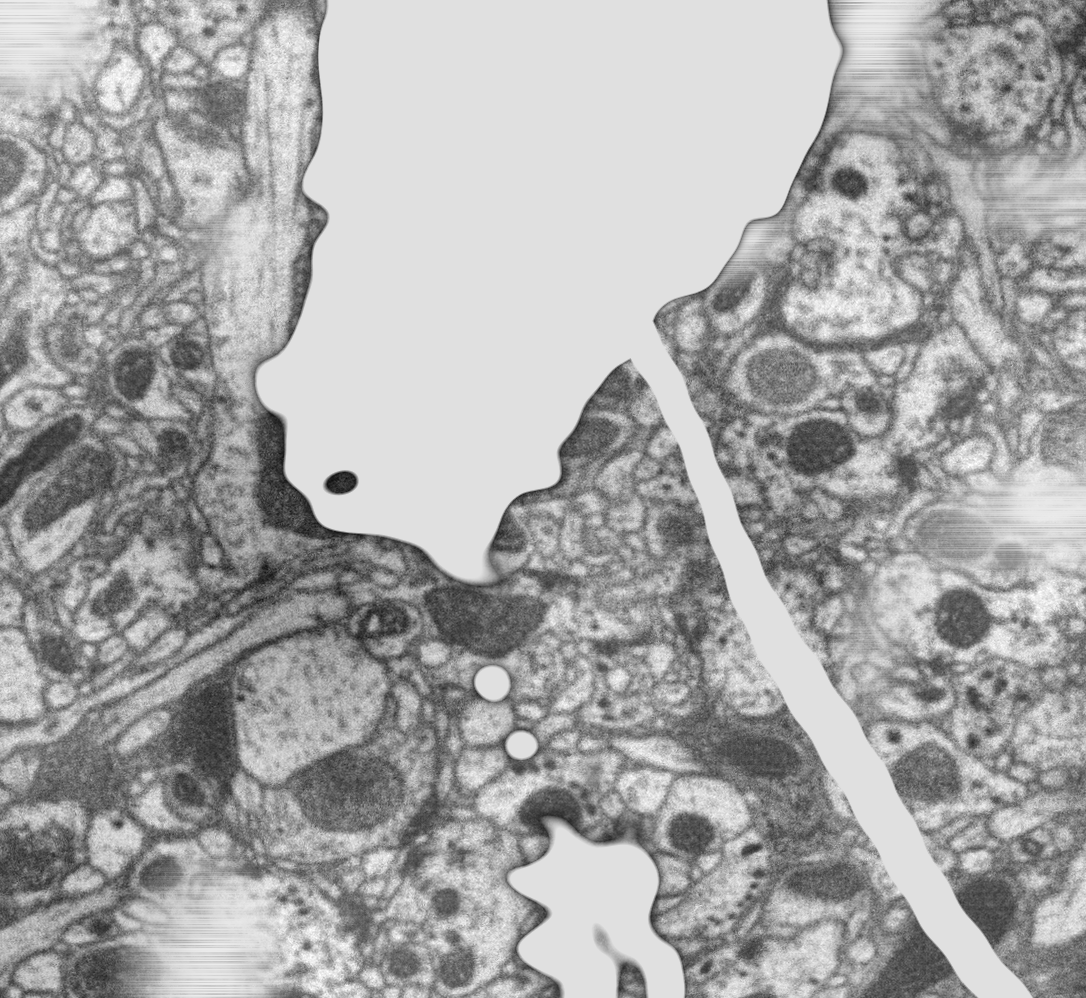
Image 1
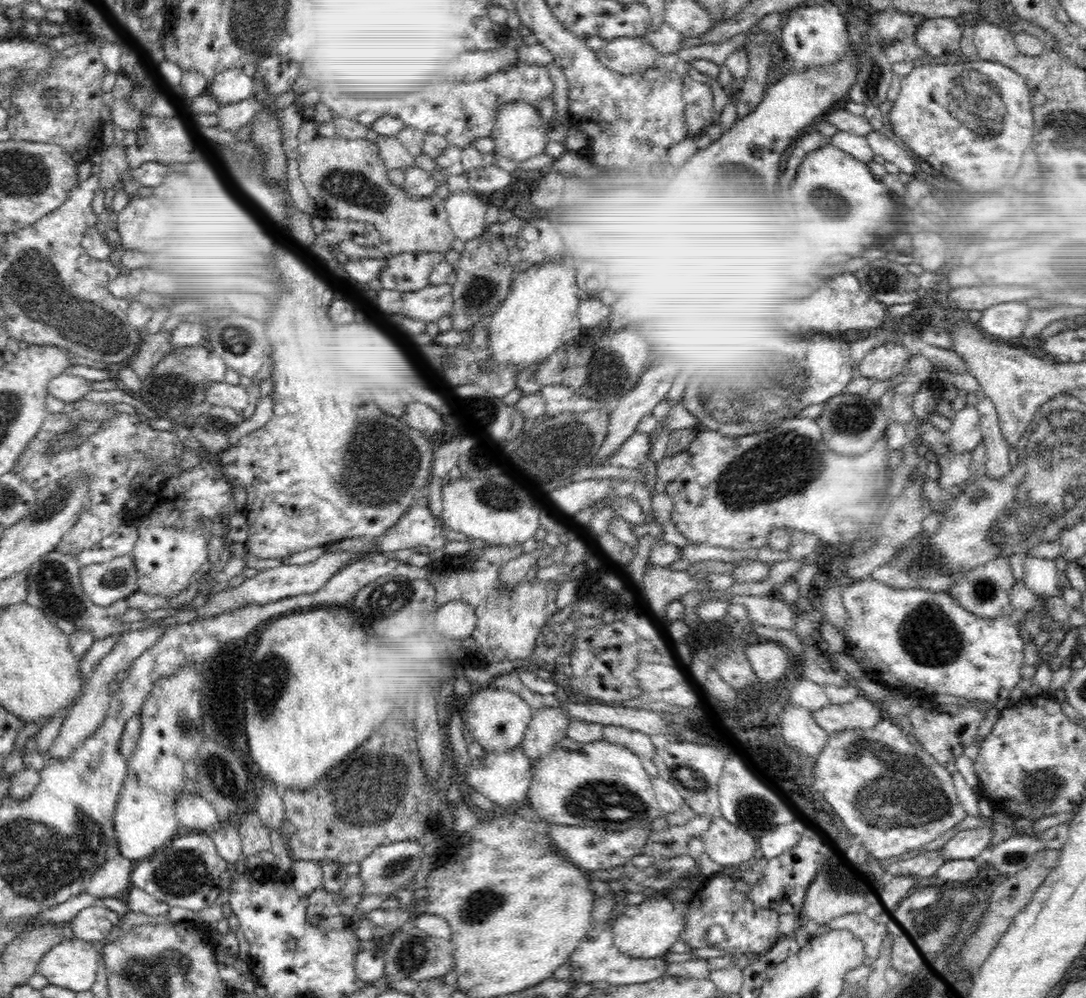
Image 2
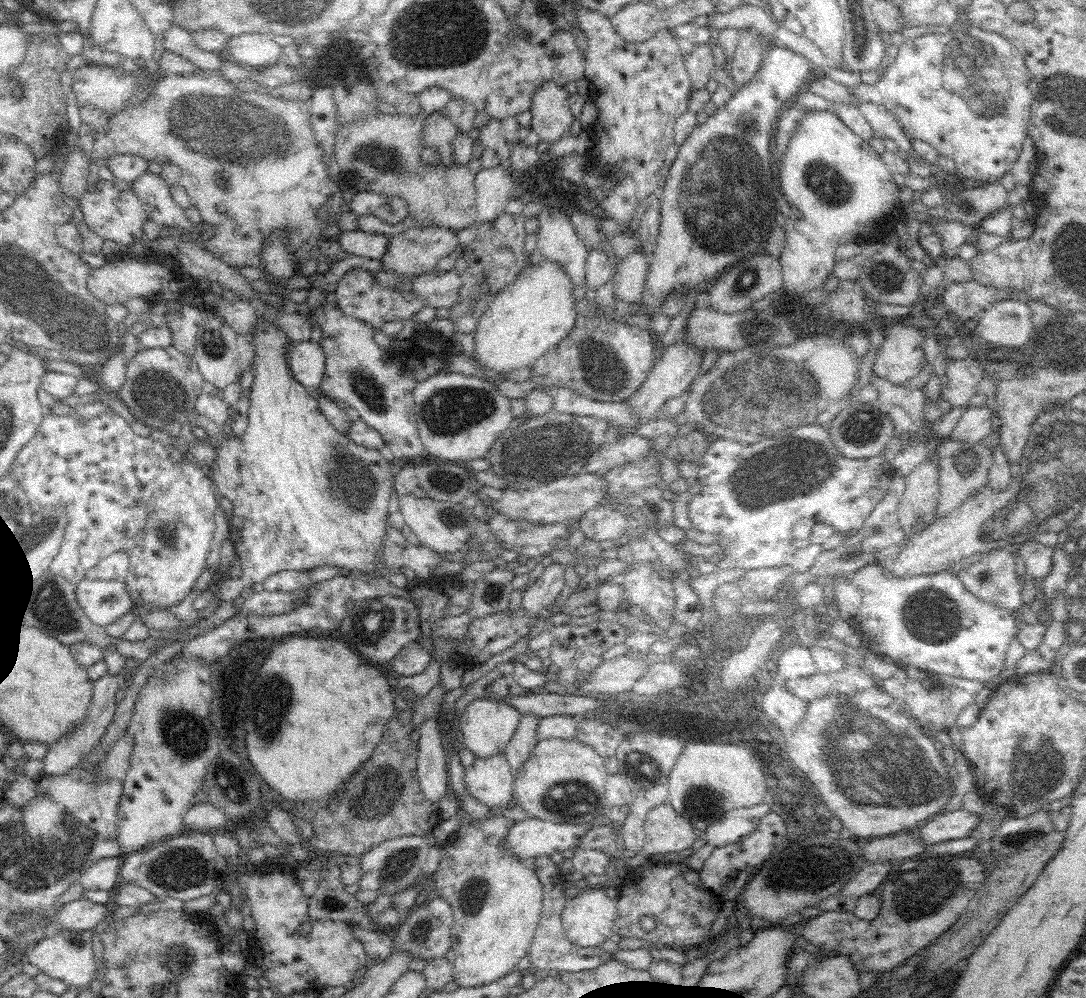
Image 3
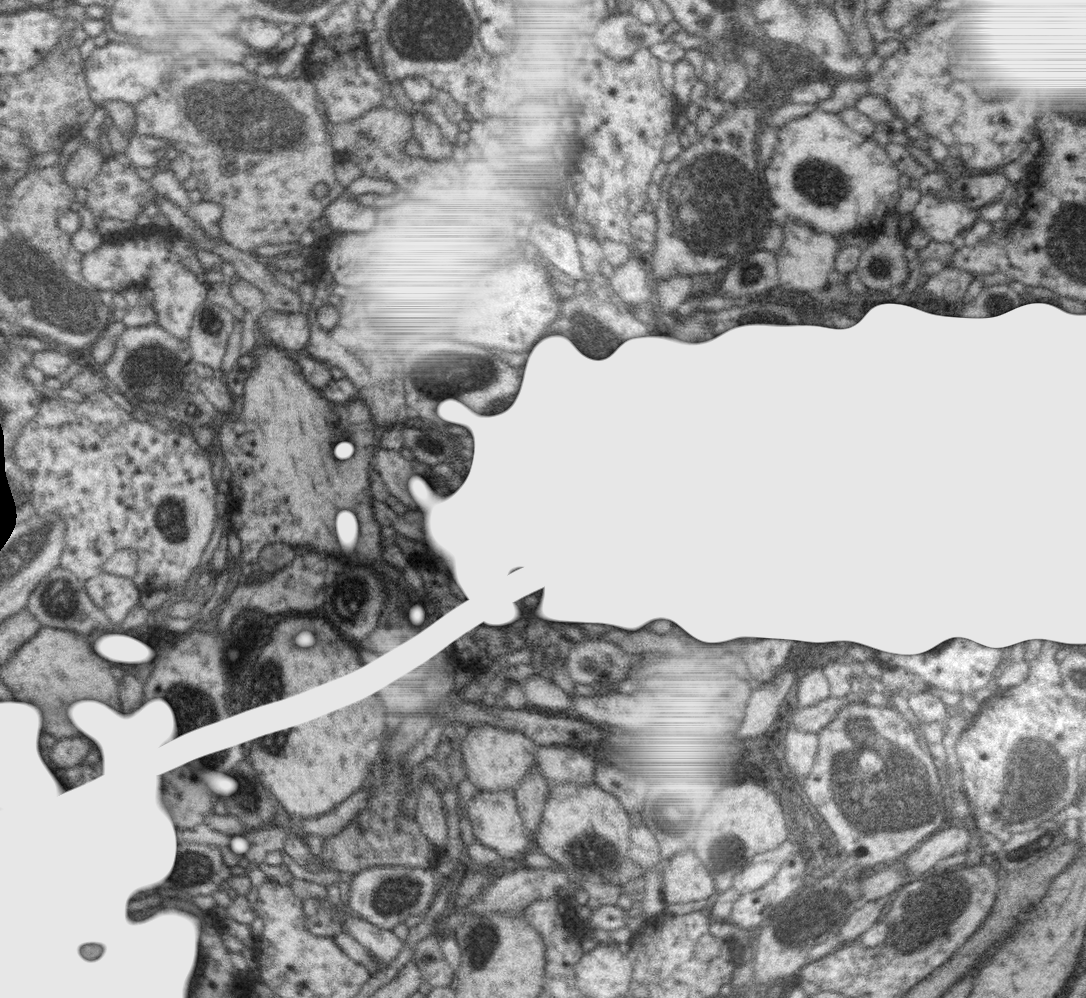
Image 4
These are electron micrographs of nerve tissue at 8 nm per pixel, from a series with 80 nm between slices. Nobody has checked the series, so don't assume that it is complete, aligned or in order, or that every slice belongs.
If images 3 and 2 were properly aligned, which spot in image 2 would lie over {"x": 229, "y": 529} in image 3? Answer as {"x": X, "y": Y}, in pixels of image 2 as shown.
{"x": 244, "y": 512}

